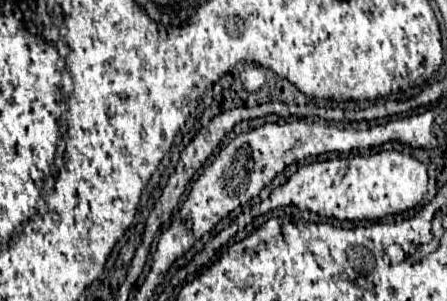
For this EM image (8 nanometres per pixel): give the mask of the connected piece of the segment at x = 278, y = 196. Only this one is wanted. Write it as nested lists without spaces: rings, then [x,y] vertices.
[[[380,151],[380,153],[368,155],[368,157],[344,157],[344,159],[332,159],[332,161],[318,161],[318,163],[298,167],[298,171],[292,173],[290,179],[282,187],[276,187],[270,193],[268,201],[260,203],[258,207],[252,207],[246,213],[246,225],[258,215],[264,215],[272,209],[288,205],[288,201],[300,209],[306,207],[310,213],[316,213],[320,217],[334,217],[338,221],[364,221],[364,219],[374,221],[374,219],[382,219],[386,215],[404,213],[408,209],[414,209],[416,205],[420,205],[422,197],[426,193],[426,185],[428,185],[426,165],[420,163],[418,159],[414,159],[412,155],[406,155],[400,151]]]

